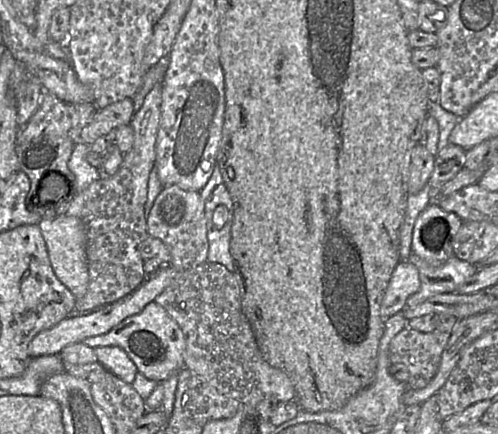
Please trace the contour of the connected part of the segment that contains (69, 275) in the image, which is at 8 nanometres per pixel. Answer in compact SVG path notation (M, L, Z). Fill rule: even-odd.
M63 214L51 219L42 219L38 225L45 240L48 257L55 275L76 299L84 296L89 285L84 223L77 217Z

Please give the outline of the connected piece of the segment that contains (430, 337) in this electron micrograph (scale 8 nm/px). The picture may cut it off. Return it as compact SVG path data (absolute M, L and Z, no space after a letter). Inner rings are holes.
M405 326L389 344L391 364L403 364L409 372L407 389L422 389L436 375L450 333L420 332Z

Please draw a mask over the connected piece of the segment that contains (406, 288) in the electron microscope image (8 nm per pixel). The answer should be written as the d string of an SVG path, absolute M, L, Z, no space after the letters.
M400 260L392 272L388 286L380 305L382 319L401 312L406 306L406 299L416 293L420 287L419 273L409 260Z

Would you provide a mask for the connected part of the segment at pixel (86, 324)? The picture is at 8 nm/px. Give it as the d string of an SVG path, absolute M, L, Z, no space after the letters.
M170 264L162 265L154 274L148 274L143 283L126 297L97 308L94 312L83 316L68 316L56 325L38 333L30 342L29 356L59 355L68 345L83 342L85 339L108 333L126 318L140 313L149 303L163 292L179 275L180 271Z

